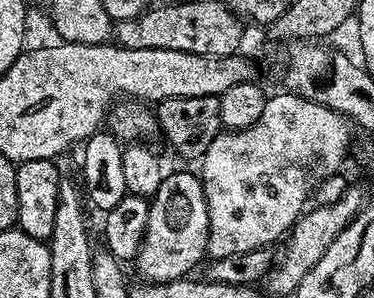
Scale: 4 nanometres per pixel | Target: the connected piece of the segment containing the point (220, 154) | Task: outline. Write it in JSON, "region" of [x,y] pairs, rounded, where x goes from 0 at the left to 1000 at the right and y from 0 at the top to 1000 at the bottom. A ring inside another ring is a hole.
{"region":[[[717,326],[709,376],[668,436],[591,443],[543,517],[537,594],[559,698],[553,846],[567,869],[626,866],[668,839],[722,829],[722,812],[754,802],[799,742],[824,688],[821,664],[826,678],[850,617],[920,567],[917,540],[939,490],[941,426],[930,399],[813,329],[765,326]]]}

